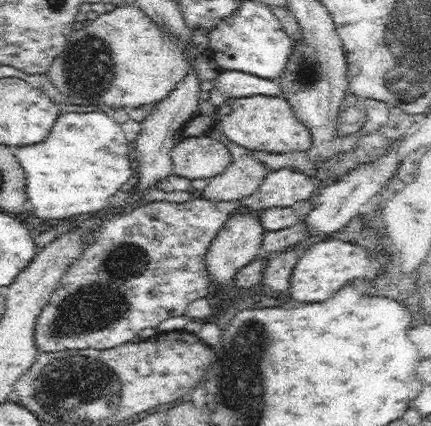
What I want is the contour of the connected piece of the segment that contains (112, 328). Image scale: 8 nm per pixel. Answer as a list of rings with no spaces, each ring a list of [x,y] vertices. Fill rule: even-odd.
[[[286,167],[267,170],[257,192],[236,201],[213,201],[197,194],[184,203],[138,203],[121,215],[104,218],[99,226],[91,228],[83,254],[63,274],[61,284],[37,318],[35,347],[39,353],[69,349],[105,350],[132,342],[141,330],[156,328],[164,320],[183,315],[189,304],[208,295],[213,280],[204,265],[205,255],[233,212],[260,212],[271,206],[292,207],[294,202],[310,200],[319,188],[313,173]]]

